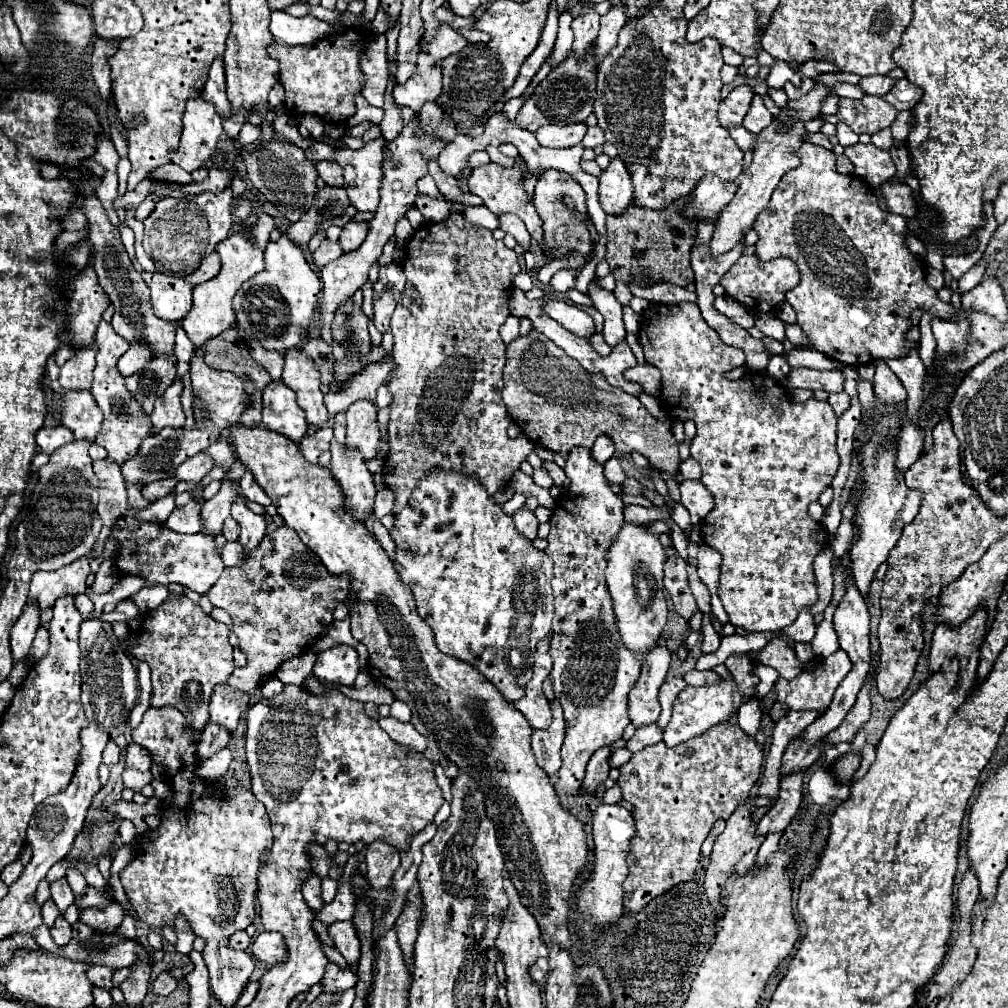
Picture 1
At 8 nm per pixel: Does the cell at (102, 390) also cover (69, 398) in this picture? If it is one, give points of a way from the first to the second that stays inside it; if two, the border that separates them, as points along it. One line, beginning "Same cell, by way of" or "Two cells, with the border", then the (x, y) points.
Two cells, with the border (90, 389), (93, 398), (95, 398), (96, 403), (99, 405), (100, 411), (103, 411), (104, 414), (102, 428), (95, 438), (95, 443)

